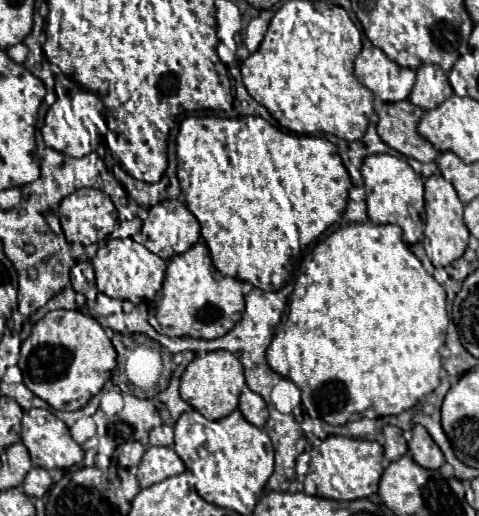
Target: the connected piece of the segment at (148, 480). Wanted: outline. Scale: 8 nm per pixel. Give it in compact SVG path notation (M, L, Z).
M150 447L138 465L140 487L150 487L172 475L182 473L186 467L172 447Z

